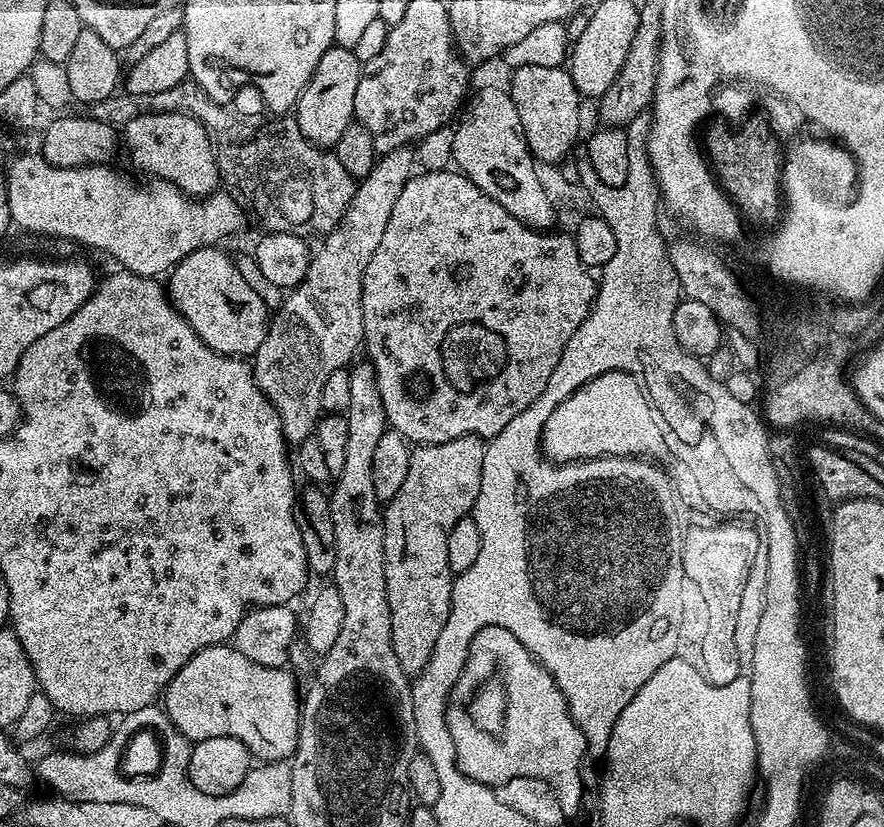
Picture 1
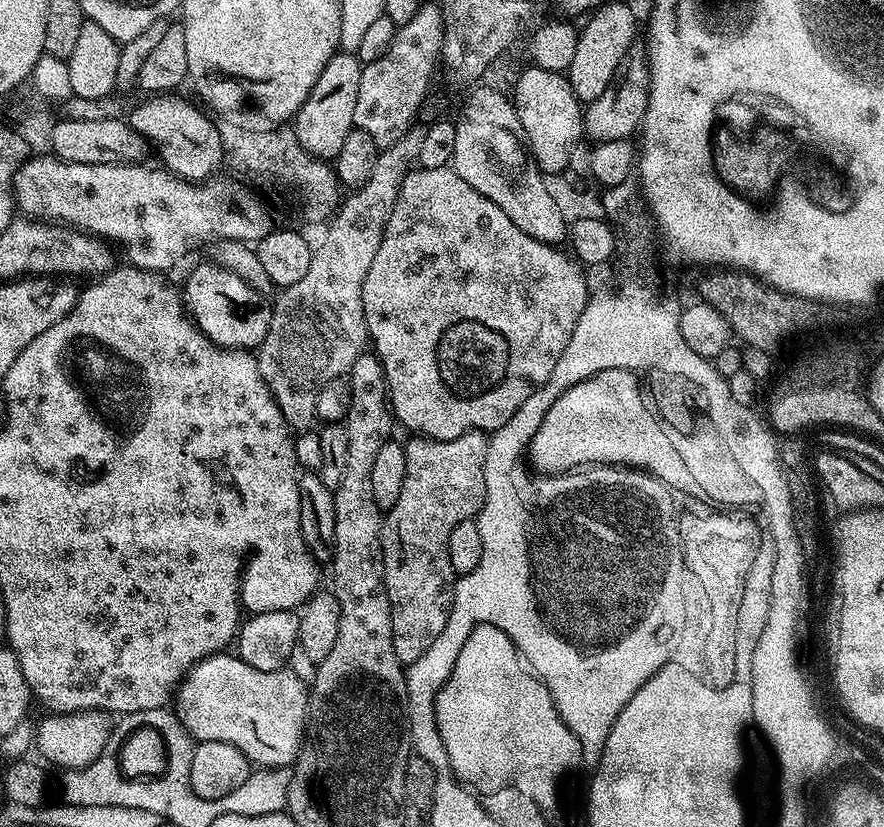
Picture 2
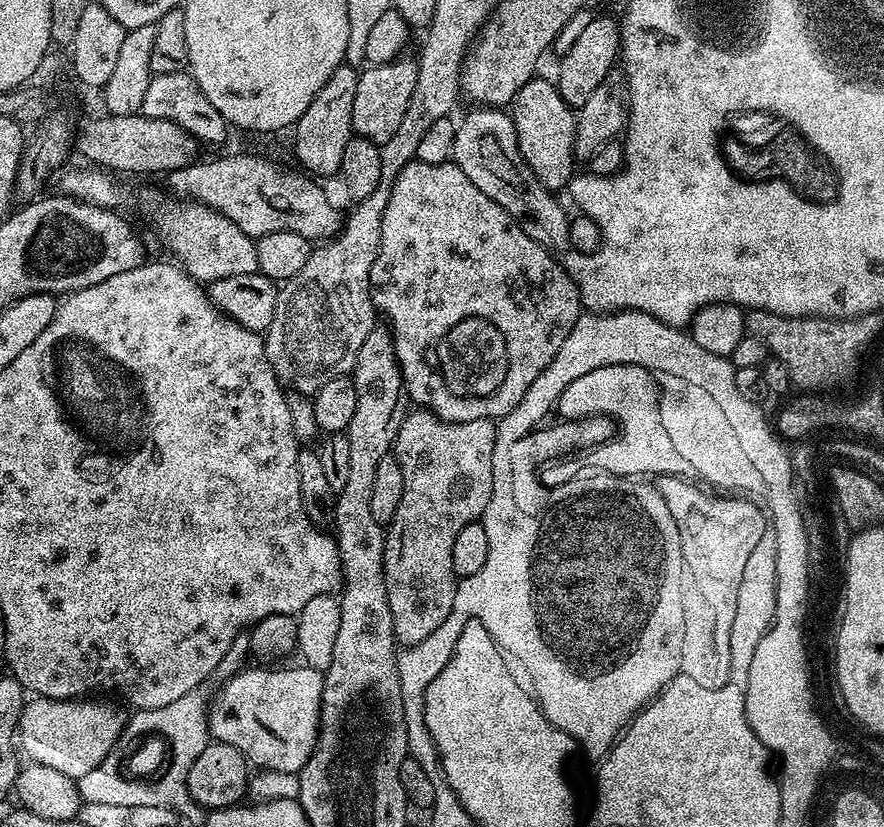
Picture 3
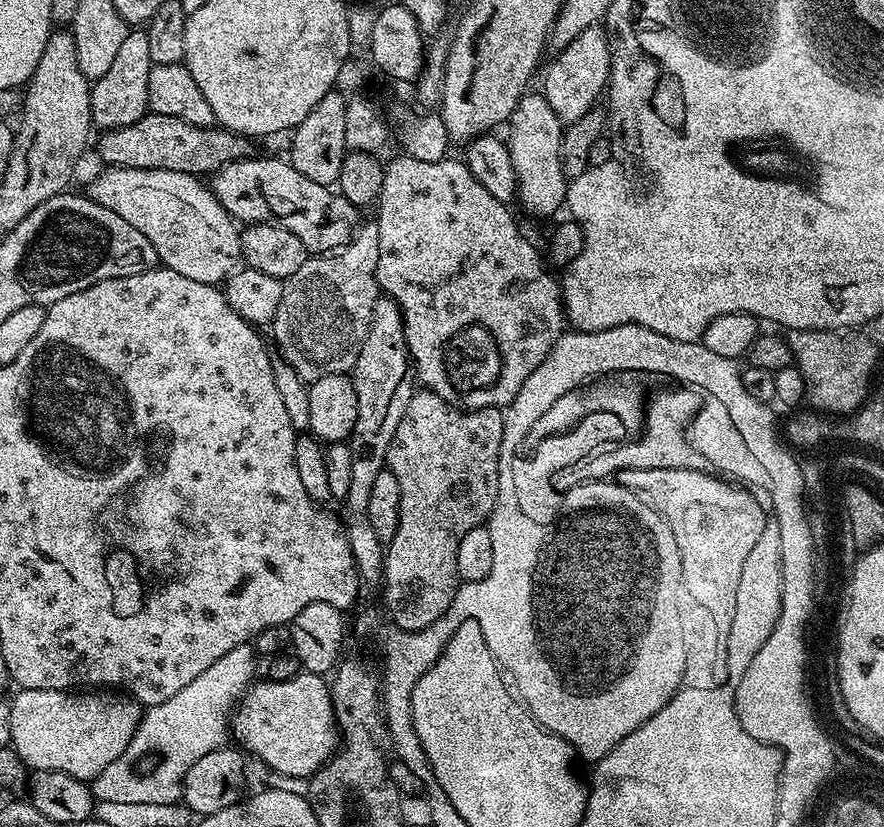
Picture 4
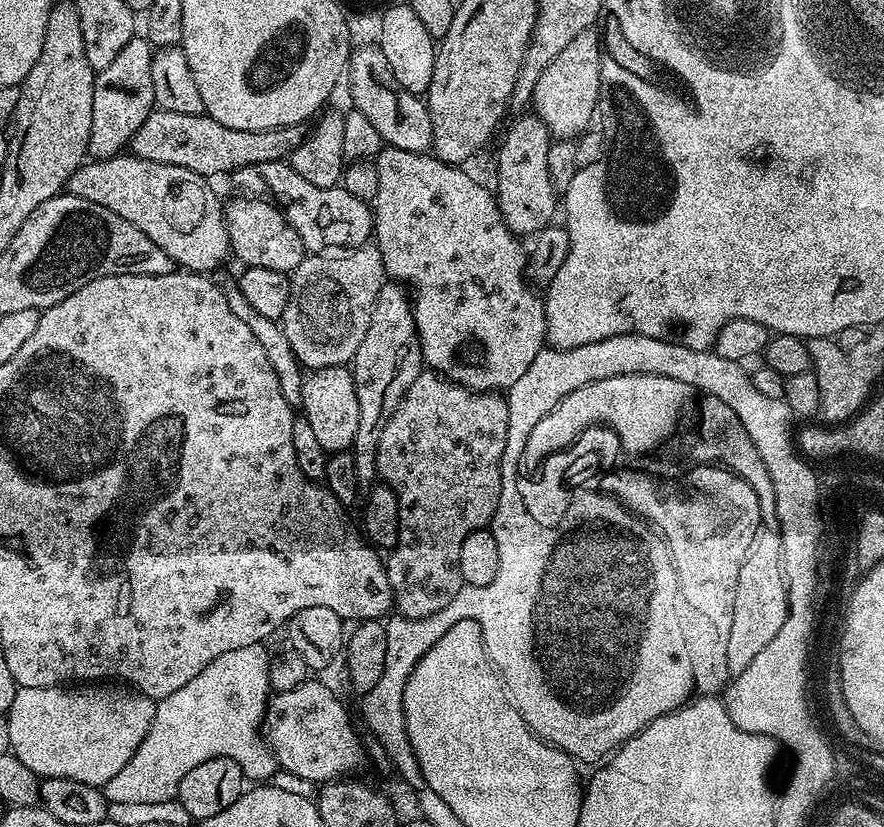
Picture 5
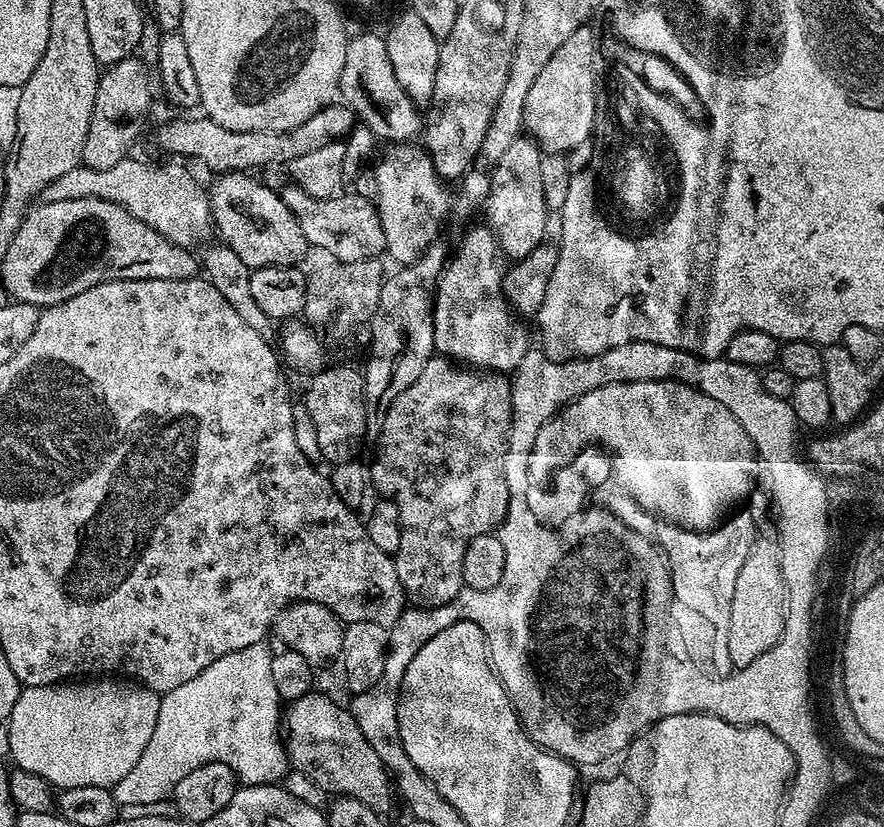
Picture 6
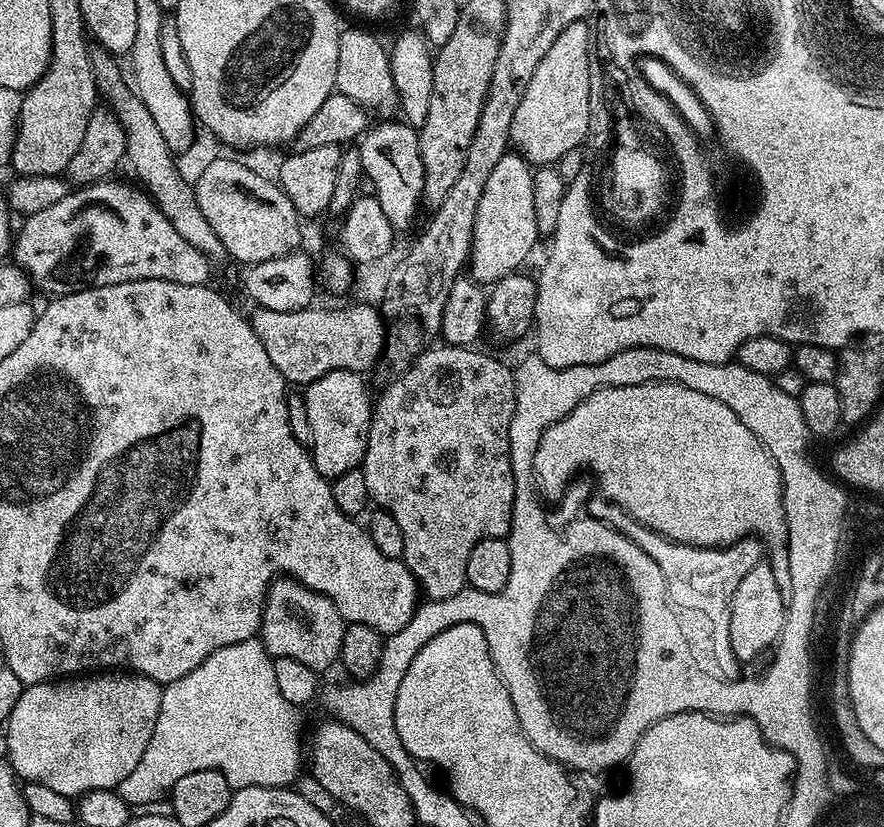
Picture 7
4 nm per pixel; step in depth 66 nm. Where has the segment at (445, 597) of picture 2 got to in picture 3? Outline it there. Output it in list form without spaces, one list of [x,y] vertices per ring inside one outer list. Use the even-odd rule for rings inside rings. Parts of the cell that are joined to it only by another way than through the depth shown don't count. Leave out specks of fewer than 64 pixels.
[[[412,410],[400,423],[400,429],[396,435],[394,455],[398,466],[402,466],[402,502],[398,502],[398,510],[394,510],[394,518],[386,526],[384,533],[384,577],[386,578],[386,598],[390,602],[390,618],[392,619],[392,632],[396,636],[397,645],[409,648],[418,642],[430,638],[442,622],[446,622],[446,614],[456,601],[456,585],[458,577],[454,570],[454,538],[471,524],[477,523],[483,517],[486,506],[492,497],[494,490],[494,442],[496,441],[496,424],[490,420],[475,420],[474,422],[462,422],[461,424],[448,424],[444,420],[427,410]]]

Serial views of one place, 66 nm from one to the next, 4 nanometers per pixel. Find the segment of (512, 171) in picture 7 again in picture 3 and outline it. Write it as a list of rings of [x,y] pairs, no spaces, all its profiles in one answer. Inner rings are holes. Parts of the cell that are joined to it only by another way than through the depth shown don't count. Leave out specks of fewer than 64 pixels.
[[[533,78],[518,90],[510,105],[510,115],[517,134],[518,150],[543,188],[567,189],[574,169],[574,130],[576,112],[560,97],[551,79]]]

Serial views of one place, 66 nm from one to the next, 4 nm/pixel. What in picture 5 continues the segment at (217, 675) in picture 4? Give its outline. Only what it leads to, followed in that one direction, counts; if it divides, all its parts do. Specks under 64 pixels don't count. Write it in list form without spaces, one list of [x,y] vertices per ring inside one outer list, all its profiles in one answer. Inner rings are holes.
[[[264,644],[241,646],[238,650],[226,650],[219,658],[214,658],[198,678],[190,678],[182,690],[174,690],[166,699],[156,705],[154,722],[150,722],[150,730],[146,730],[146,738],[142,738],[142,746],[134,750],[134,758],[110,778],[102,786],[104,797],[109,804],[114,802],[166,802],[177,799],[182,778],[194,770],[194,766],[202,766],[202,762],[210,762],[210,758],[229,756],[242,766],[245,777],[252,782],[268,782],[278,772],[276,755],[264,739],[262,725],[264,714],[268,711],[270,689],[267,672],[270,657]]]

